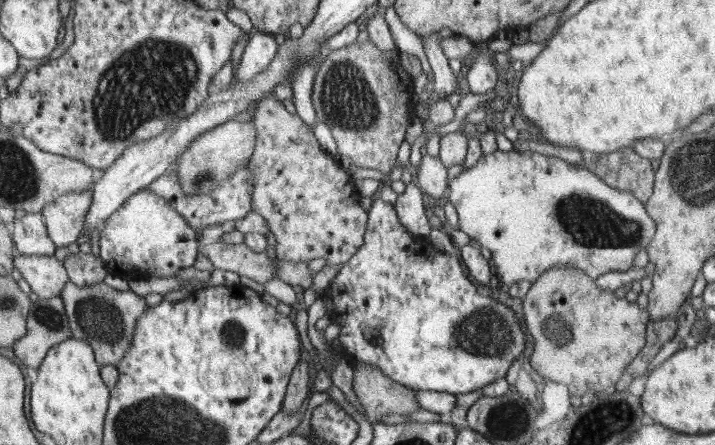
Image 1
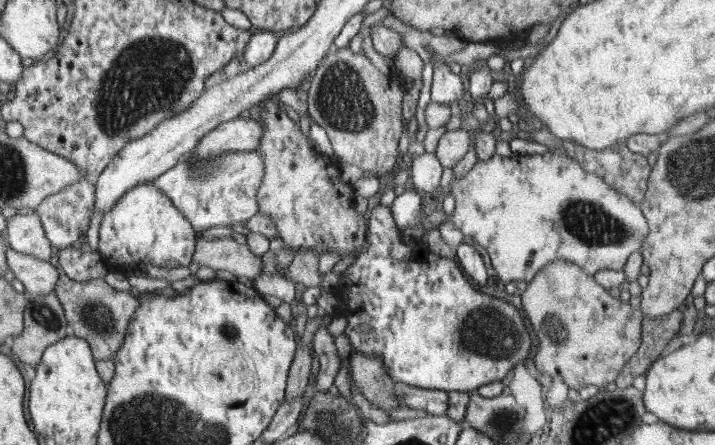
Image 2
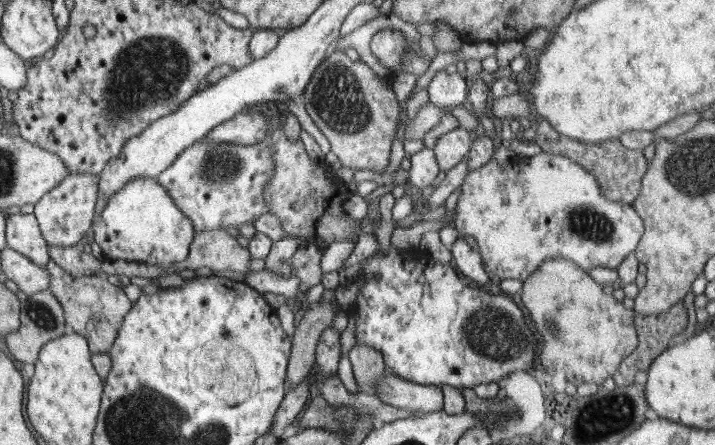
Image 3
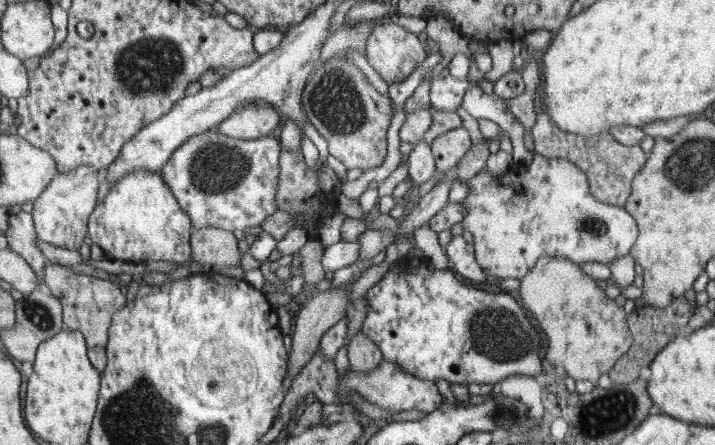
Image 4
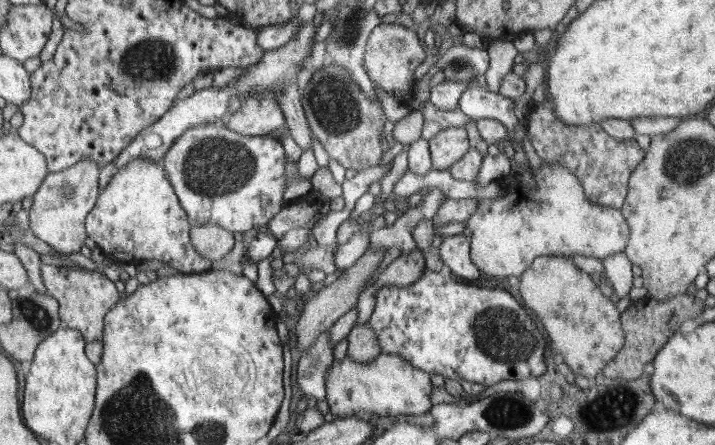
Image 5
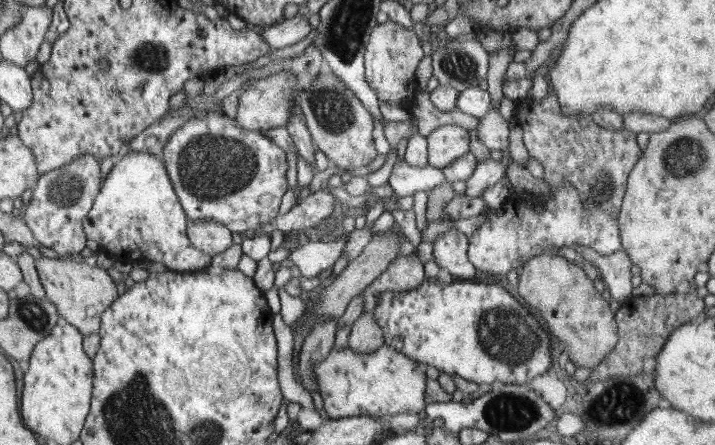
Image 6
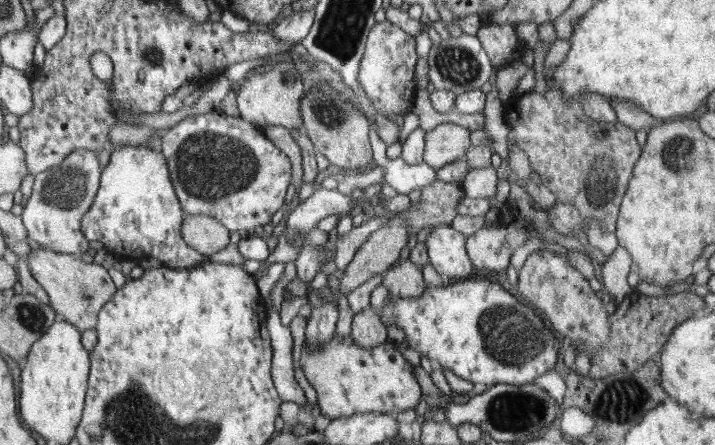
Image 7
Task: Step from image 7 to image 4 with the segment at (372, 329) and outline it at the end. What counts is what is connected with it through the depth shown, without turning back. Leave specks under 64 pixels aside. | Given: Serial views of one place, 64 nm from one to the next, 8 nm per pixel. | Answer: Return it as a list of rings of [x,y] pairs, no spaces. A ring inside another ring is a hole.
[[[358,331],[350,337],[347,353],[350,368],[362,373],[376,369],[383,359],[382,351],[378,345],[362,331]]]

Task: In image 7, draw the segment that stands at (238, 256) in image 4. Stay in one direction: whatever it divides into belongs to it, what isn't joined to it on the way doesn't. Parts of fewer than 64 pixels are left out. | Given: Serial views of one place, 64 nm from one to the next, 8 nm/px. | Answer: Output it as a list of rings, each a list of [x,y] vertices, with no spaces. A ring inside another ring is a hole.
[[[188,215],[188,218],[184,218],[182,228],[184,239],[202,255],[216,254],[230,242],[228,228],[213,216]]]

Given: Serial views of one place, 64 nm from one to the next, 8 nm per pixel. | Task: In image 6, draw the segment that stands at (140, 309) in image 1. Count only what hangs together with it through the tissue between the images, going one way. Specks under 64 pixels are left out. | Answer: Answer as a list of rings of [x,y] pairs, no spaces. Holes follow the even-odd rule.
[[[42,255],[42,258],[36,259],[36,270],[48,300],[55,303],[60,316],[68,324],[74,325],[84,336],[99,333],[104,311],[110,308],[118,297],[117,284],[114,284],[114,280],[108,276],[106,269],[98,268],[98,265],[80,264],[67,256],[49,258]]]

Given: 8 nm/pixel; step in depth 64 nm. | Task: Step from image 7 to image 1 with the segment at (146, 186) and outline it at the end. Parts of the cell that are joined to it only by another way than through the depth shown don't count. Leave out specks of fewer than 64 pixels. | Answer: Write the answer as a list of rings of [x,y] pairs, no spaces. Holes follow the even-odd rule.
[[[149,188],[140,189],[128,202],[116,209],[101,228],[100,256],[110,274],[130,277],[174,277],[182,268],[194,264],[196,232],[171,203]]]

